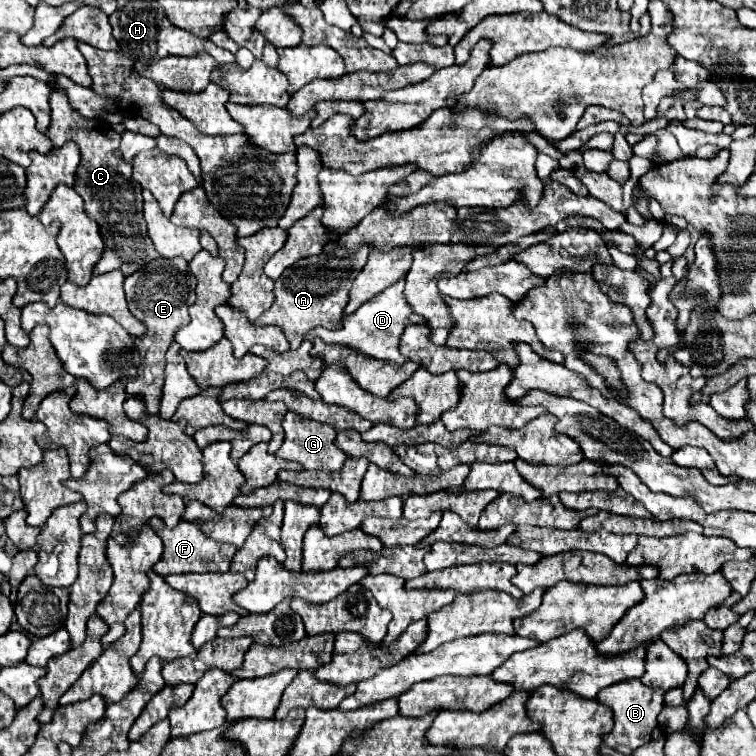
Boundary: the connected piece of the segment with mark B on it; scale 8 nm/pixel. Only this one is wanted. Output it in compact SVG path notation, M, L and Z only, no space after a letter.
M625 680L621 684L613 684L599 692L599 700L613 708L615 726L609 734L603 736L603 742L621 754L633 754L639 746L645 746L651 740L651 732L657 726L657 714L663 708L663 690L649 688L641 684L641 680Z

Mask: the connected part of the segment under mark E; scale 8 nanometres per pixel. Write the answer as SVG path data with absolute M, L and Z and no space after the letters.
M157 258L149 262L145 268L125 278L125 296L131 314L147 326L147 332L135 340L135 346L139 348L141 354L141 366L137 378L127 382L127 394L141 396L147 404L147 412L159 414L165 352L173 342L175 332L189 322L187 308L195 302L195 280L193 274L189 272L189 262L181 258Z

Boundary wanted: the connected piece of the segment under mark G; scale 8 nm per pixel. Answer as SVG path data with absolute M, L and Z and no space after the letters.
M287 412L285 420L283 420L283 428L285 428L285 442L277 452L279 458L297 460L303 464L305 470L325 470L325 472L339 470L343 466L343 462L347 460L345 452L341 452L341 448L337 448L337 444L335 444L335 436L337 436L335 428L329 428L321 422L303 418L295 412Z

